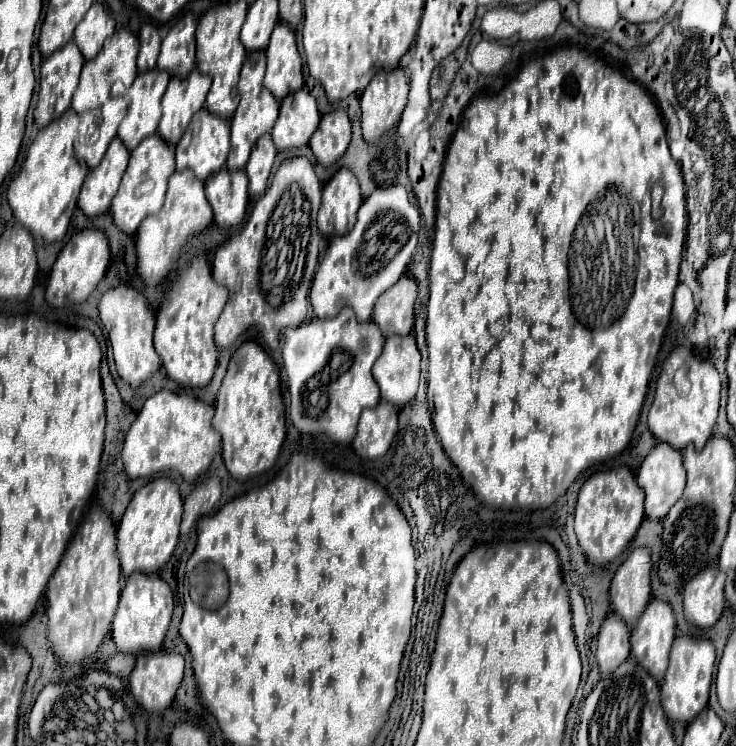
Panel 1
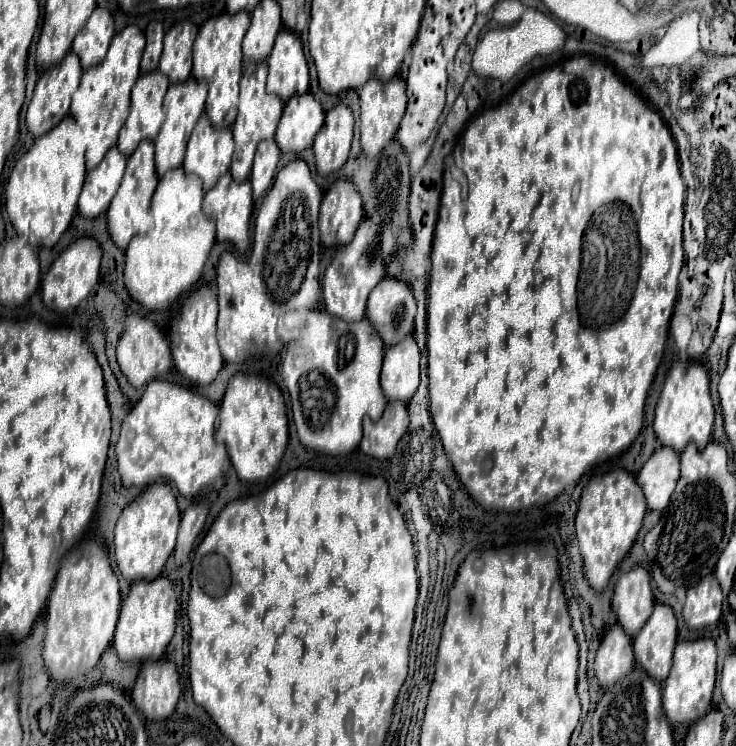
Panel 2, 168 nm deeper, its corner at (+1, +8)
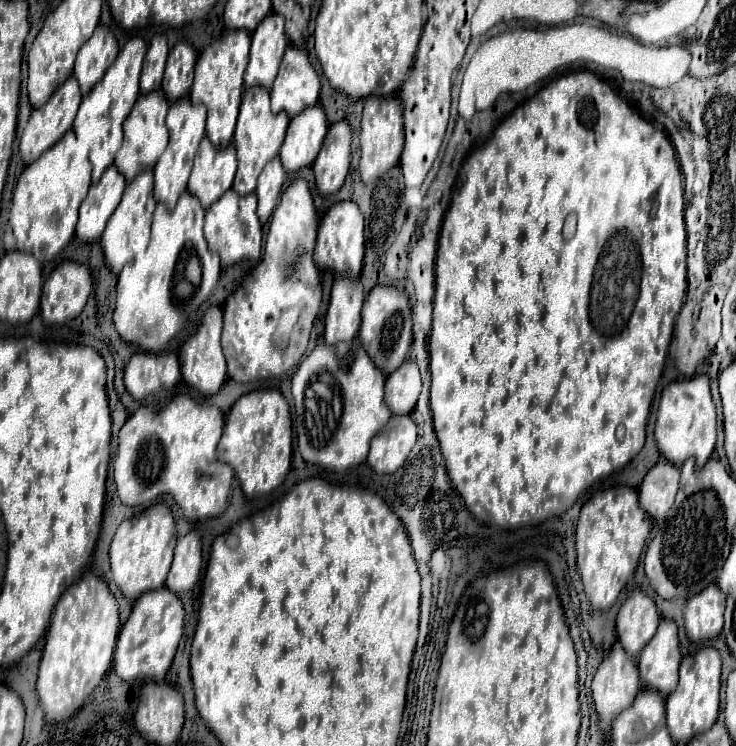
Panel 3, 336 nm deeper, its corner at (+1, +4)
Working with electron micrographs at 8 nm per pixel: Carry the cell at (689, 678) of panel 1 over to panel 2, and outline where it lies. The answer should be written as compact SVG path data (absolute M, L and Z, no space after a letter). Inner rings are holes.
M703 637L695 641L677 643L671 673L663 681L663 709L671 723L691 725L693 721L697 721L697 717L701 717L701 713L705 713L705 709L709 709L715 687L715 675L717 675L717 651L713 639Z

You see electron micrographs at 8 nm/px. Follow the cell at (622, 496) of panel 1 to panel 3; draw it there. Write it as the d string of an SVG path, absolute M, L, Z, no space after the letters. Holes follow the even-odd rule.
M631 487L597 493L583 505L575 533L577 569L593 611L607 611L617 601L621 589L637 569L649 531L651 517L639 507L637 491Z

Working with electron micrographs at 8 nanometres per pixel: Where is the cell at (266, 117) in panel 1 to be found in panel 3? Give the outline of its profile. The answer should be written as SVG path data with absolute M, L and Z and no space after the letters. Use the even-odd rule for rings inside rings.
M251 87L245 89L241 109L239 109L239 121L233 137L233 145L237 149L237 159L239 159L239 169L233 181L233 191L239 195L249 195L257 187L257 177L265 163L269 163L273 157L279 155L279 149L285 139L285 131L289 125L289 115L287 113L273 113L271 103L269 103L269 91L263 87Z

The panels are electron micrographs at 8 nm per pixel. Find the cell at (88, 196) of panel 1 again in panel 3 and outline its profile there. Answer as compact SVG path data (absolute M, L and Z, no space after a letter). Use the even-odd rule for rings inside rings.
M111 165L97 185L91 185L89 195L81 203L79 209L79 223L77 223L77 237L79 241L91 245L101 239L105 225L113 211L117 209L125 189L125 177Z

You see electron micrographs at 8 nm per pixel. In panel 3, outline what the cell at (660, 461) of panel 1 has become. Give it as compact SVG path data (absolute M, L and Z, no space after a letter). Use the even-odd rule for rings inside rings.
M659 461L653 469L649 469L639 487L641 509L653 519L663 519L675 501L677 487L679 469L669 461Z

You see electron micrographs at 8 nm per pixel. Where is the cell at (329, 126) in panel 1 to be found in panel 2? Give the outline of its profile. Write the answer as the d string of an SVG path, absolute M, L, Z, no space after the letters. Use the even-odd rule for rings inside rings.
M337 105L325 115L325 123L313 141L317 171L321 175L329 175L343 167L349 157L351 139L353 111L347 105Z

